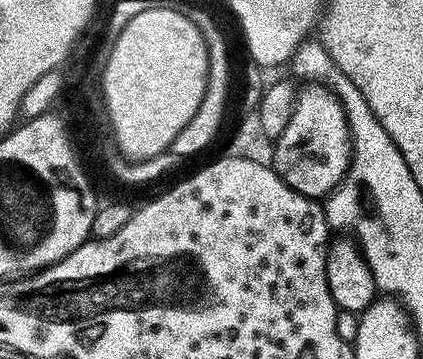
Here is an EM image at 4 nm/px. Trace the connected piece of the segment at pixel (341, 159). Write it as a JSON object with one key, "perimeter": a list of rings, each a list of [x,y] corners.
{"perimeter":[[[309,82],[298,90],[295,111],[283,135],[275,139],[271,167],[288,186],[305,197],[323,199],[333,192],[347,173],[352,157],[346,113],[326,84]]]}

